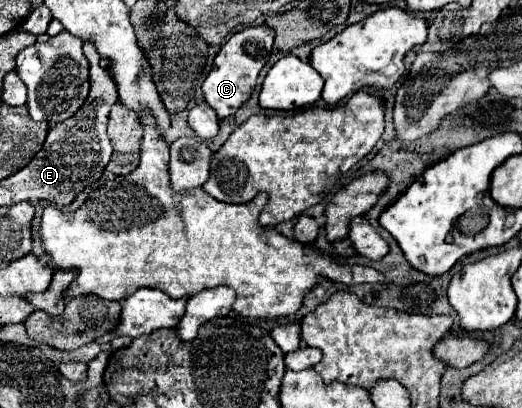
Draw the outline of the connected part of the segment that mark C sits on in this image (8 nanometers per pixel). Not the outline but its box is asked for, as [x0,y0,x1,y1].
[203,25,275,119]

